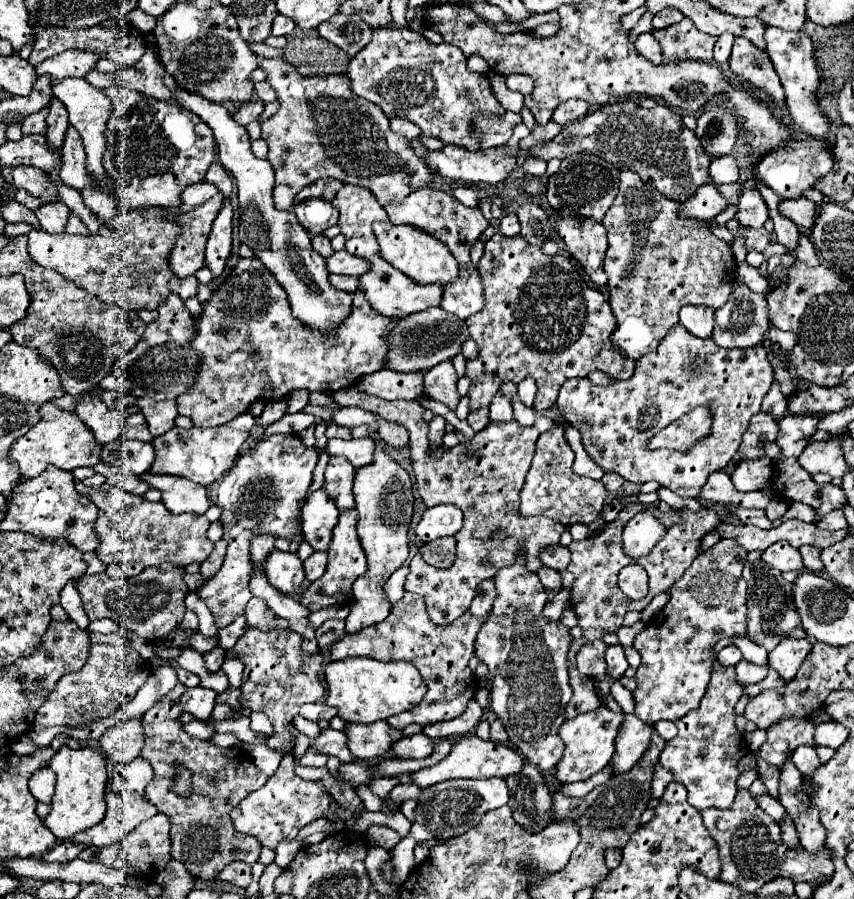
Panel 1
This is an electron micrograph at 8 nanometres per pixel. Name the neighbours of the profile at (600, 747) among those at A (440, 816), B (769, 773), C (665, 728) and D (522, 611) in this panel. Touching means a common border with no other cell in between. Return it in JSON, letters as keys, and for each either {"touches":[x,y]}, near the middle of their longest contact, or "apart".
{"A":"apart","B":"apart","C":"apart","D":{"touches":[562,742]}}

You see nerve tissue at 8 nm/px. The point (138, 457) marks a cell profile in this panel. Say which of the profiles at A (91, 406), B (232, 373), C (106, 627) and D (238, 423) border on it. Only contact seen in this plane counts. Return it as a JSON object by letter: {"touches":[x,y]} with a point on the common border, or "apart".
{"A":{"touches":[111,441]},"B":"apart","C":"apart","D":{"touches":[154,456]}}

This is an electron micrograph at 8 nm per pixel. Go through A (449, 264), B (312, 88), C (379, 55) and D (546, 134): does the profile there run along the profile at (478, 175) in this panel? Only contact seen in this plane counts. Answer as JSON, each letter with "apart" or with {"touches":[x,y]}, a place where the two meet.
{"A":"apart","B":{"touches":[419,157]},"C":{"touches":[461,146]},"D":{"touches":[521,139]}}

